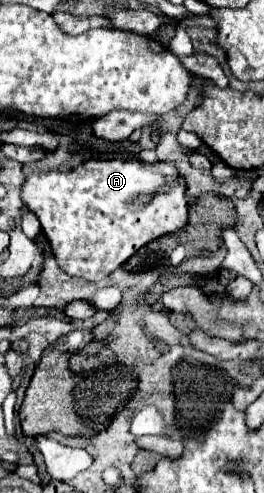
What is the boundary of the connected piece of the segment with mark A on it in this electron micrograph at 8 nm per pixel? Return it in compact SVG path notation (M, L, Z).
M87 160L69 172L33 174L23 186L23 202L37 214L57 266L87 282L103 280L141 246L189 222L187 182L171 162Z

